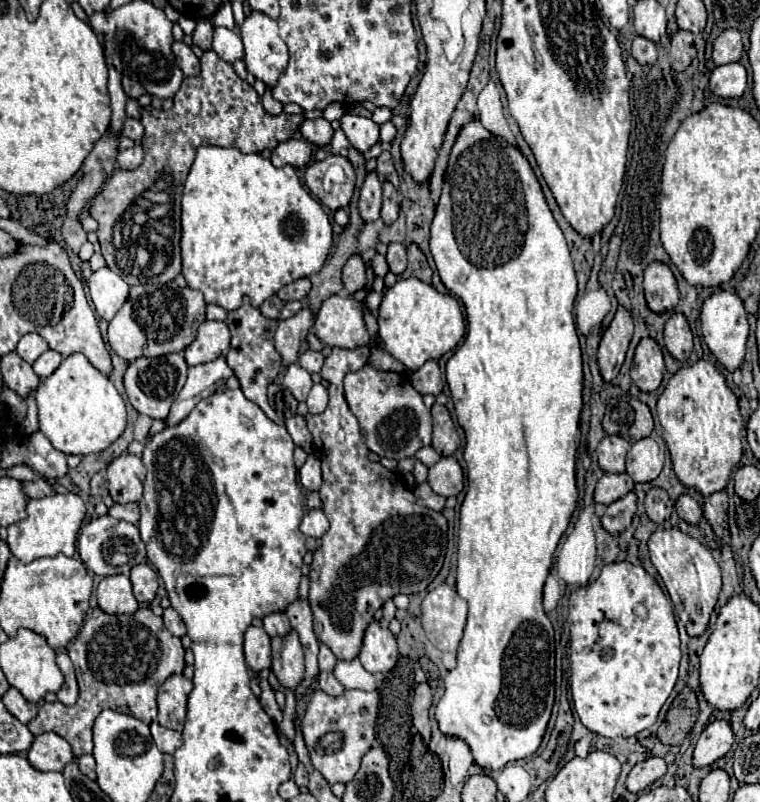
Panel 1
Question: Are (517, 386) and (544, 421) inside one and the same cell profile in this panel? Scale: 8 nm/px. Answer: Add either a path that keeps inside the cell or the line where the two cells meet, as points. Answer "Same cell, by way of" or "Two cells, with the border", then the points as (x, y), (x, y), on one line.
Same cell, by way of (533, 402)

